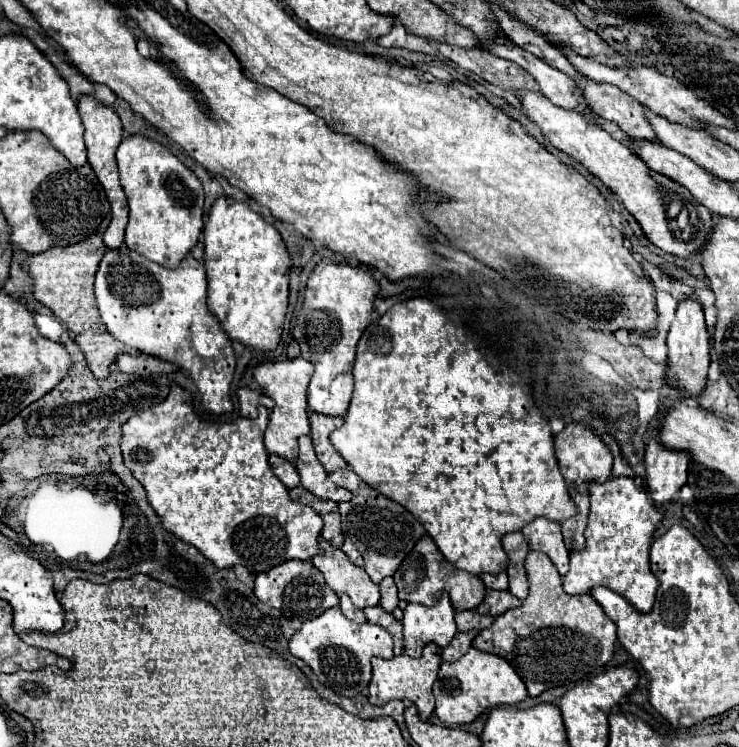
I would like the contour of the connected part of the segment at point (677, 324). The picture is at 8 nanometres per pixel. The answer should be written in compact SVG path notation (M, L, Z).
M683 299L677 305L675 319L669 327L667 333L667 347L669 347L669 369L667 369L667 379L671 385L677 389L689 391L693 395L699 395L701 389L705 387L705 375L709 369L709 335L705 327L705 317L703 317L703 307L693 301L693 299Z

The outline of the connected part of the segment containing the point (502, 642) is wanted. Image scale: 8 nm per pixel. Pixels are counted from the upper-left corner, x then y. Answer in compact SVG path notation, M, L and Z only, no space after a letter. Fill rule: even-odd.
M529 551L525 571L529 579L529 597L517 609L499 615L491 627L479 631L473 639L473 647L509 661L527 685L529 695L537 697L551 687L571 687L607 665L613 657L617 631L615 623L601 611L589 593L567 595L563 591L561 575L545 553Z

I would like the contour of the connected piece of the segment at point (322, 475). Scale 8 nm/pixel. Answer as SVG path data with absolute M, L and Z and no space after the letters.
M299 437L299 459L297 459L297 473L301 475L301 485L313 493L319 499L331 499L331 501L349 501L351 493L339 485L335 485L319 459L315 457L311 439Z

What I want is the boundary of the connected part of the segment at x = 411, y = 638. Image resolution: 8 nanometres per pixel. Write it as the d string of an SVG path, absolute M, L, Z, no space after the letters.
M441 597L437 605L425 607L409 603L403 611L403 651L409 657L421 657L421 647L437 643L439 647L449 645L455 637L457 627L453 621L455 609L449 597Z

